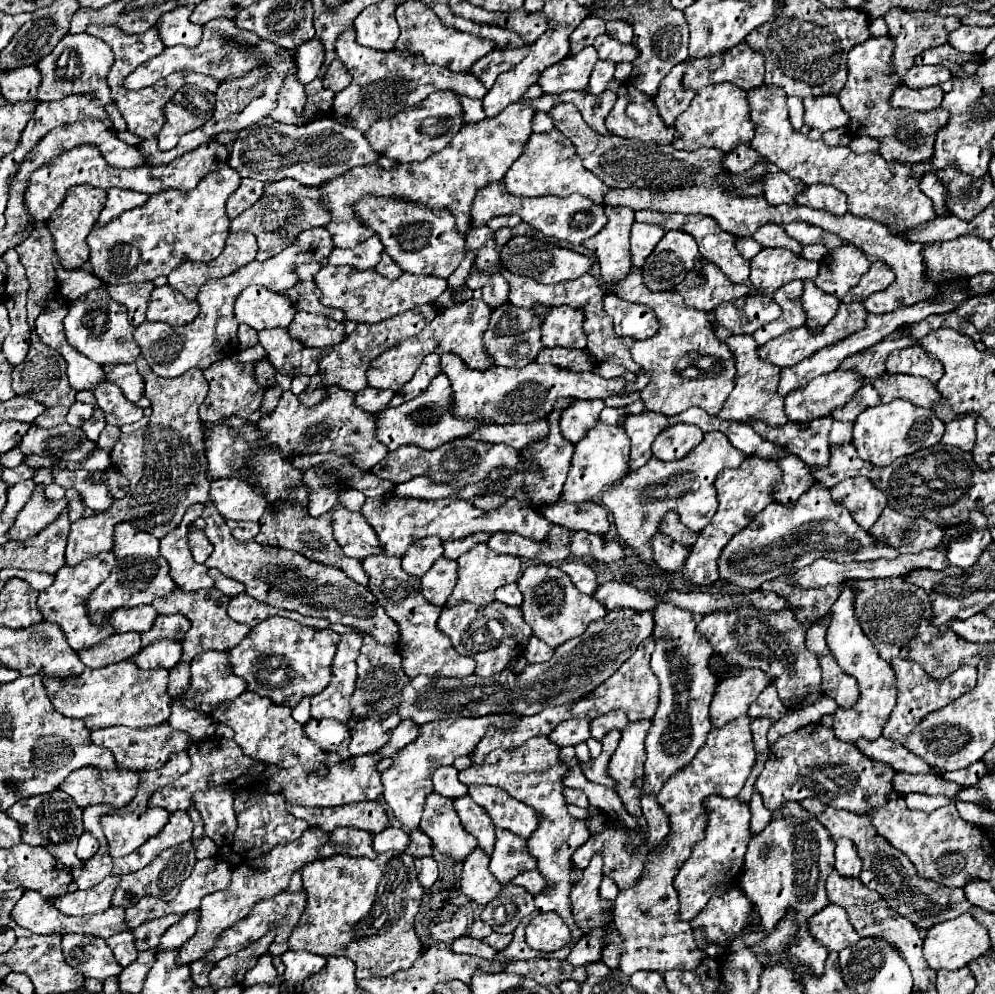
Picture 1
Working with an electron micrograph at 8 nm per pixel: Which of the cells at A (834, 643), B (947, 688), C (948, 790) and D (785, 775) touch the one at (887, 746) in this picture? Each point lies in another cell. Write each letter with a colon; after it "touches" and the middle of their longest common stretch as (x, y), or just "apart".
A: touches (868, 739)
B: touches (892, 741)
C: touches (919, 773)
D: touches (873, 759)

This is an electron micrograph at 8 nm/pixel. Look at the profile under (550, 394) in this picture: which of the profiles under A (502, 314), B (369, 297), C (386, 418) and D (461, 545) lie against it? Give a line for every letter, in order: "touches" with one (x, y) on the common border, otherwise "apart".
A: touches (513, 367)
B: apart
C: touches (452, 400)
D: apart

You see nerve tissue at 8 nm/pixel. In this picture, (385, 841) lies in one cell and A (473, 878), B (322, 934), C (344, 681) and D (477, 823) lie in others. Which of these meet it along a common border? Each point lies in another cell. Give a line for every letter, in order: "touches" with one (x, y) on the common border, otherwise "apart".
A: apart
B: touches (390, 850)
C: apart
D: apart

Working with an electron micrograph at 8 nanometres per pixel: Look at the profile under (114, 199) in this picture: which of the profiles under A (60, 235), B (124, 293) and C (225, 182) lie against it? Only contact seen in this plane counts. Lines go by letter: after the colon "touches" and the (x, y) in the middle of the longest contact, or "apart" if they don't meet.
A: touches (100, 210)
B: apart
C: touches (122, 212)

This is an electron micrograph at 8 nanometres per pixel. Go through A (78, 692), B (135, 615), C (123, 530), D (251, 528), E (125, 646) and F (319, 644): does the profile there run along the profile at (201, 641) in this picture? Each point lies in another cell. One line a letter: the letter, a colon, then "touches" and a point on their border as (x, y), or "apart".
A: touches (167, 684)
B: touches (154, 609)
C: touches (163, 595)
D: apart
E: apart
F: touches (240, 640)

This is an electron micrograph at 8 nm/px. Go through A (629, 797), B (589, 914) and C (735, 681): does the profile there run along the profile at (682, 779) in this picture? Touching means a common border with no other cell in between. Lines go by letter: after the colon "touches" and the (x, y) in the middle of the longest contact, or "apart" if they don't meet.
A: apart
B: touches (612, 910)
C: touches (730, 721)

